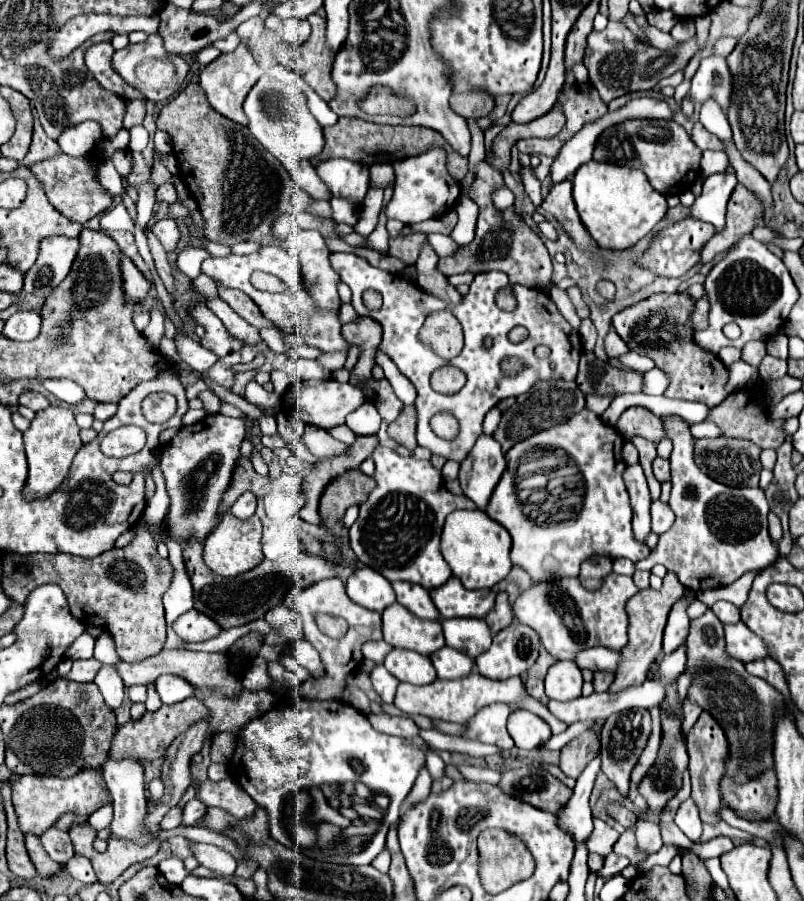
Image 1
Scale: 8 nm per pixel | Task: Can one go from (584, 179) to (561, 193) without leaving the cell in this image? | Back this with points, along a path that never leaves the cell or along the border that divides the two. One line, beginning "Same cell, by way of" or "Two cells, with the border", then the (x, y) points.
Two cells, with the border (572, 180), (572, 196), (577, 213), (581, 218), (581, 223), (585, 225), (587, 233), (593, 238), (599, 250)

